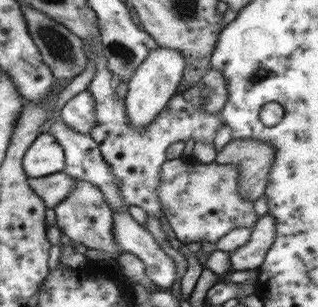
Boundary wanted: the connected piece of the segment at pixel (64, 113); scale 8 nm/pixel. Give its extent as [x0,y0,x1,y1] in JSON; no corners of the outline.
[60,90,96,136]

